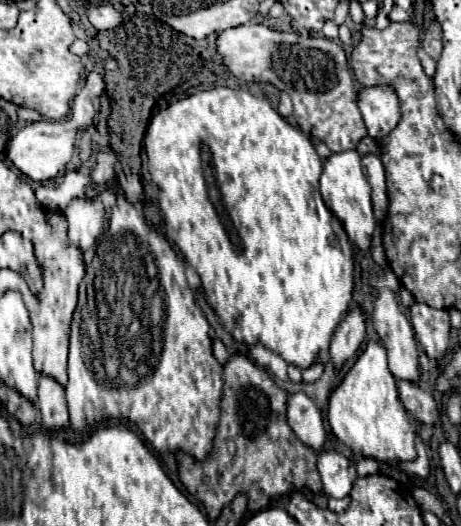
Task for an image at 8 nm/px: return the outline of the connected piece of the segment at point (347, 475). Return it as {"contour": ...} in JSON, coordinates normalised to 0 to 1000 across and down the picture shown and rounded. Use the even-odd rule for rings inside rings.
{"contour":[[[701,857],[688,869],[688,895],[701,914],[701,933],[714,945],[744,949],[757,941],[774,907],[770,884],[731,857]]]}

